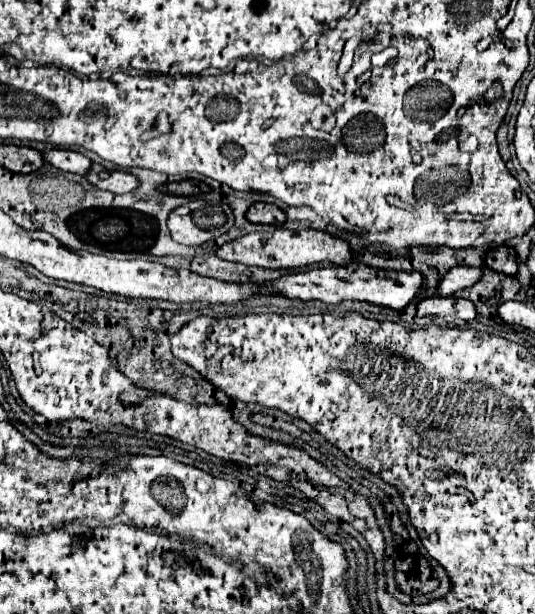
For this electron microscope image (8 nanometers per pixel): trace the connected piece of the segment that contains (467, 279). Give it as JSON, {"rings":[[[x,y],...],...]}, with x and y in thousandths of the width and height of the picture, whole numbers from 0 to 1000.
{"rings":[[[854,433],[854,436],[843,436],[832,446],[832,453],[824,456],[817,476],[824,482],[850,479],[854,472],[884,466],[899,450],[903,450],[903,436],[895,436],[895,433]]]}

